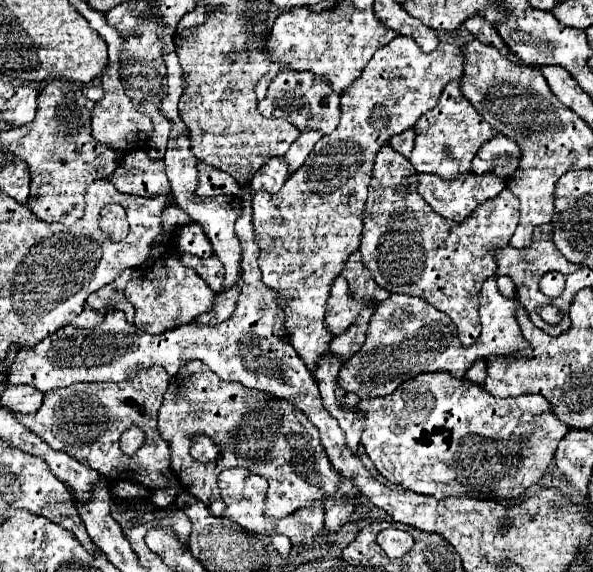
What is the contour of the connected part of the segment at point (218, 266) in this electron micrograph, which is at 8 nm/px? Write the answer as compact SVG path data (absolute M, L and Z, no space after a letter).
M179 252L179 260L183 260L183 266L193 268L199 276L203 276L213 292L219 292L223 288L223 264L219 262L219 258L211 256L209 260L201 260L199 256Z

